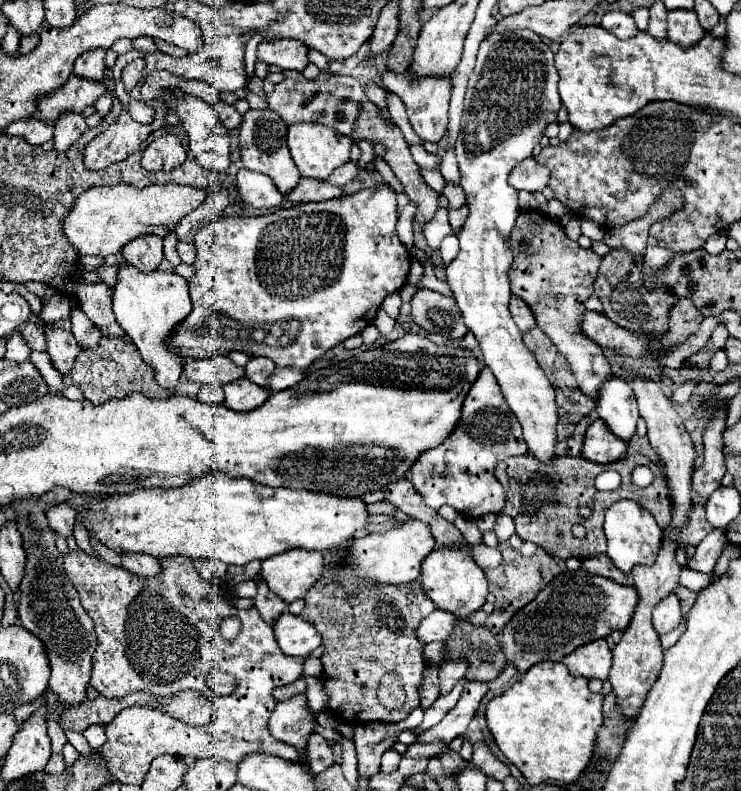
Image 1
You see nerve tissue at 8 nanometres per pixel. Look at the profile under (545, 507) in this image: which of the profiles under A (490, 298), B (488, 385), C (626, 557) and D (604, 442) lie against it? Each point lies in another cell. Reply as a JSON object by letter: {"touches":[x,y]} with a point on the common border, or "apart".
{"A":{"touches":[540,460]},"B":{"touches":[501,482]},"C":{"touches":[638,505]},"D":{"touches":[602,463]}}

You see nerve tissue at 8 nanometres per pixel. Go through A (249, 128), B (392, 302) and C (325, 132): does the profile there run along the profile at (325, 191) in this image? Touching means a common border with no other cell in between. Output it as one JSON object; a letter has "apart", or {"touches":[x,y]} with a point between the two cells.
{"A":{"touches":[294,188]},"B":"apart","C":{"touches":[314,178]}}

